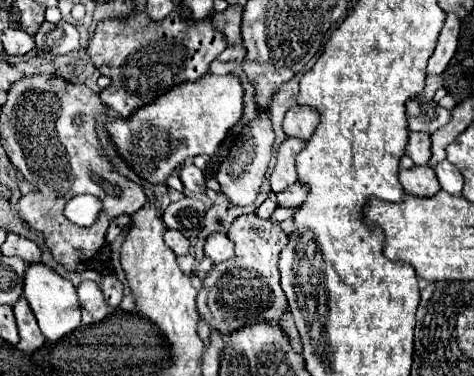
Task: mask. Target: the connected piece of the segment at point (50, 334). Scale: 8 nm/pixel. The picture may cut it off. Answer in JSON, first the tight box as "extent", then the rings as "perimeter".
{"extent":[24,263,80,341],"perimeter":[[[42,263],[28,265],[24,277],[24,297],[28,299],[36,315],[36,321],[40,325],[40,331],[48,341],[58,341],[60,337],[72,333],[80,325],[80,303],[78,303],[76,287],[68,279],[60,277],[54,269]]]}

